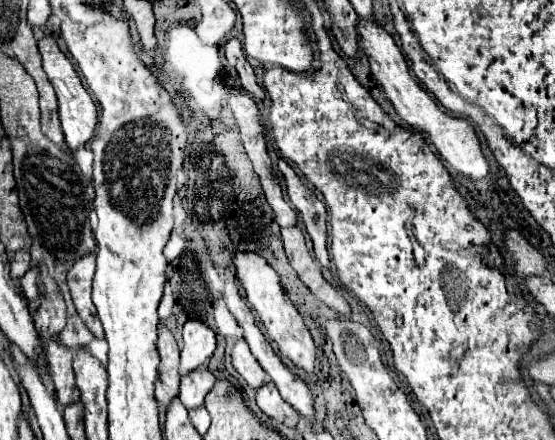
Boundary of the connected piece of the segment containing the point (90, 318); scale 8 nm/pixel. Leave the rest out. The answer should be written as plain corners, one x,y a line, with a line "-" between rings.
88,253
80,257
74,267
68,271
68,287
72,293
72,301
76,305
78,315
94,333
96,339
104,339
102,323
96,315
96,307
92,303
92,275
96,271
96,253

